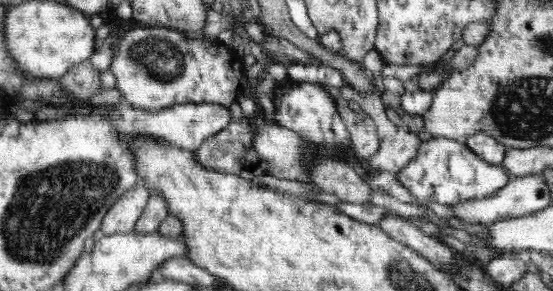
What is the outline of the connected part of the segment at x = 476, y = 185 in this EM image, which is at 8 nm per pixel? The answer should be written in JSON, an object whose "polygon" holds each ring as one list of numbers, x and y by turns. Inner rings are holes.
{"polygon":[[432,137,420,143,417,155,400,172,400,182,413,198,430,200,452,206,456,203,486,199,511,179,504,167,480,159,464,141,446,137]]}

